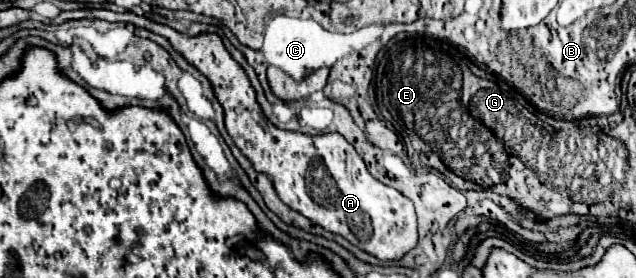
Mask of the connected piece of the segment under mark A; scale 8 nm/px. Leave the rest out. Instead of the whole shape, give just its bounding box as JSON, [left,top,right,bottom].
[120,16,418,262]

